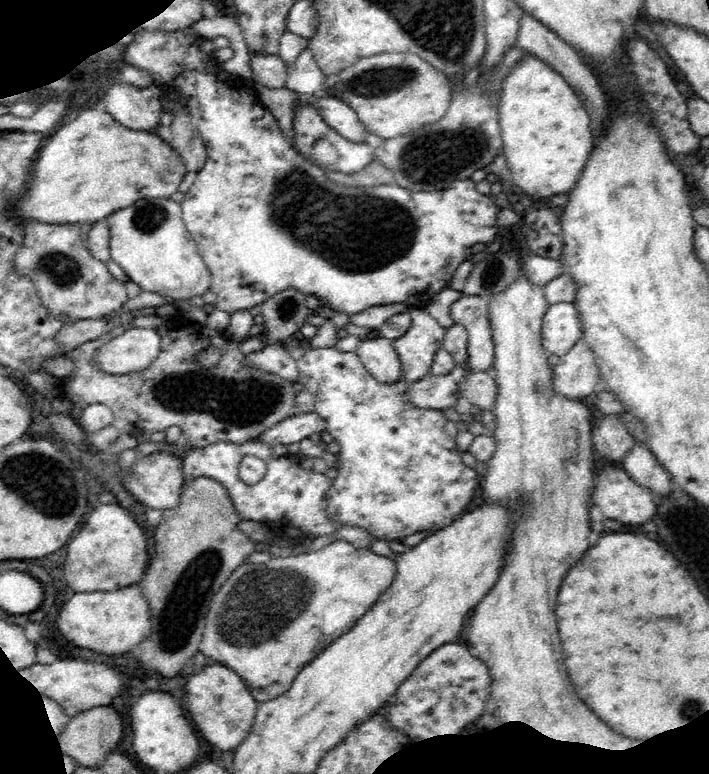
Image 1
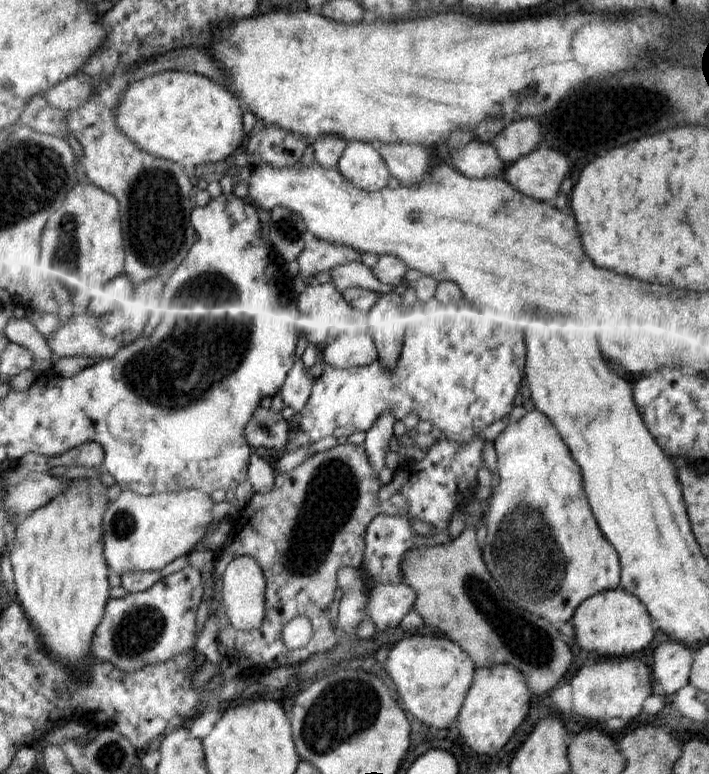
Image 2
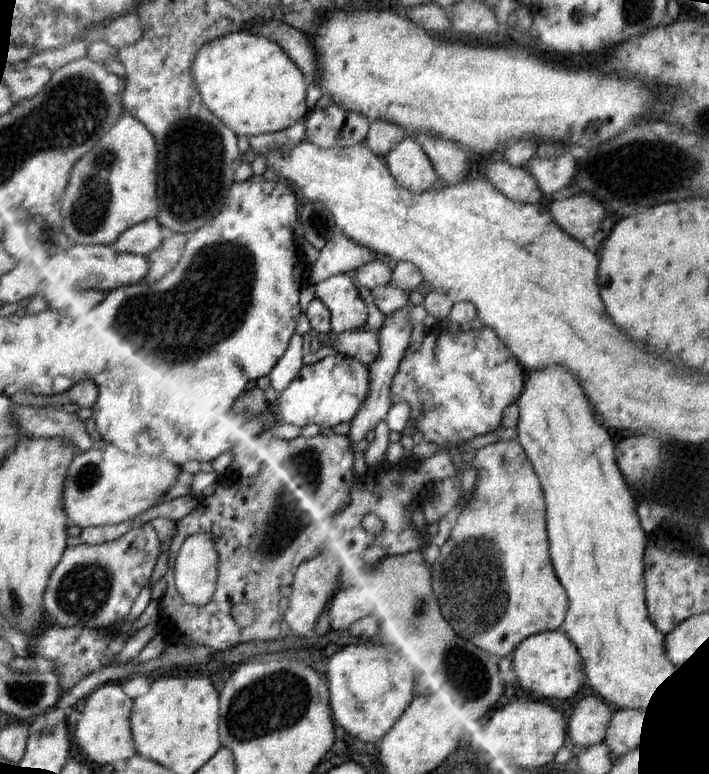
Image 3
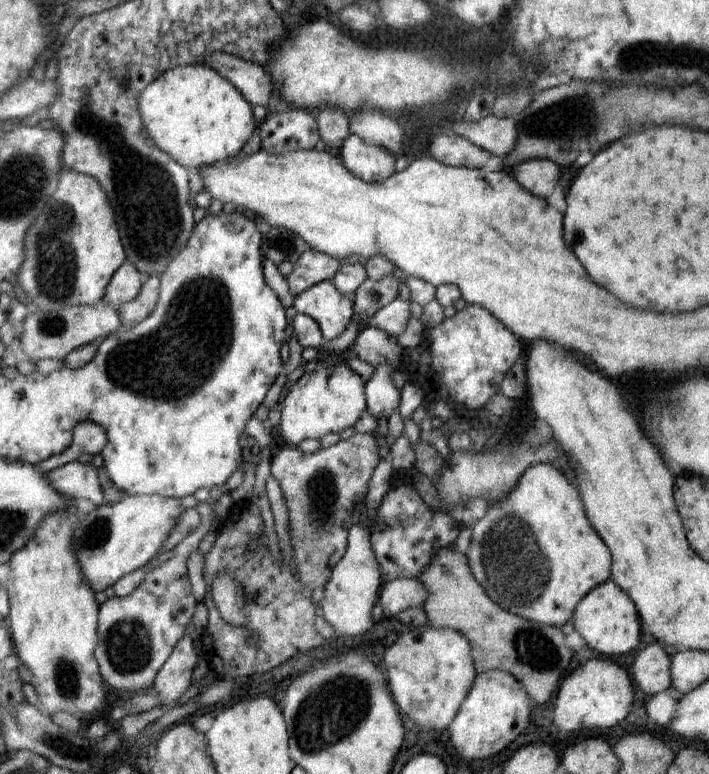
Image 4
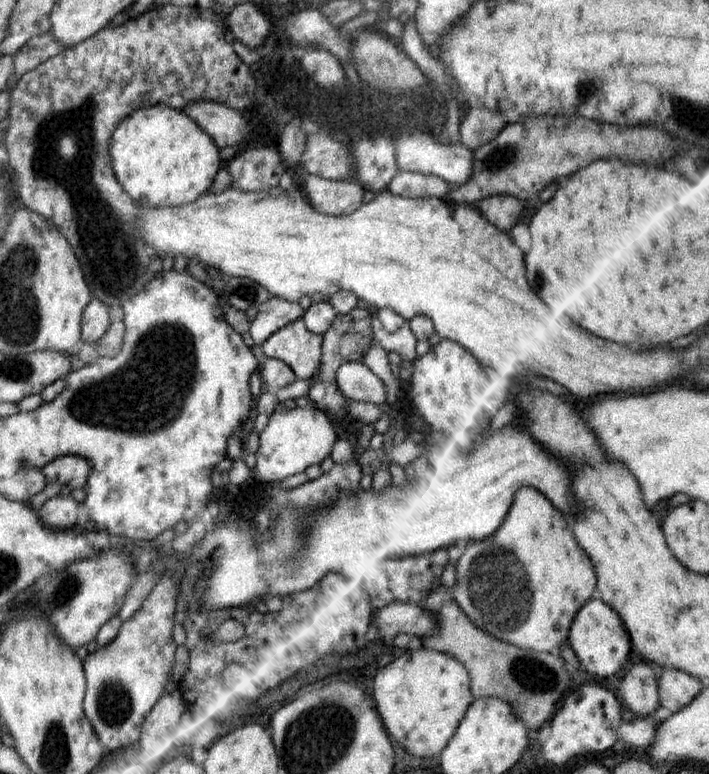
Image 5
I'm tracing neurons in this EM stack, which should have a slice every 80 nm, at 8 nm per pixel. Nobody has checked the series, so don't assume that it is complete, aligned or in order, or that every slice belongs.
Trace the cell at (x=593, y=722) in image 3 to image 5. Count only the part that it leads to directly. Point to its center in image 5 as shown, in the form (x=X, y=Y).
(x=639, y=692)

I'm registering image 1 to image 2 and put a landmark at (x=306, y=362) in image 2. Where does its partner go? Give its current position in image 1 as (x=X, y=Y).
(x=360, y=328)

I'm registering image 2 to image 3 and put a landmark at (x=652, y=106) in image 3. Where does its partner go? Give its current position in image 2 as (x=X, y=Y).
(x=585, y=51)

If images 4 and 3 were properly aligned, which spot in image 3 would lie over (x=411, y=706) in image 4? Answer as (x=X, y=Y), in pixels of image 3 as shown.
(x=345, y=715)

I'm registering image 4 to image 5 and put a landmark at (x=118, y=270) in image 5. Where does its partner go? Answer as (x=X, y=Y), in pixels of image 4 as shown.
(x=152, y=227)

